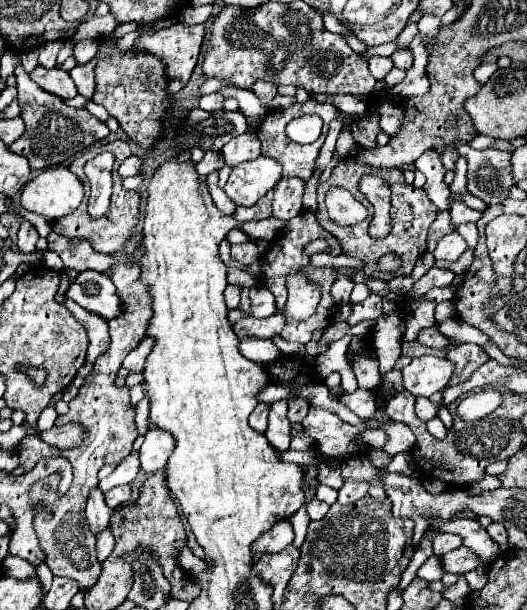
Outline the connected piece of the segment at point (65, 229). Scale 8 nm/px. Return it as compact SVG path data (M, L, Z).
M115 140L103 143L100 146L93 145L93 147L87 147L87 149L78 153L81 157L77 157L77 159L73 159L73 161L69 163L69 169L71 169L75 175L83 175L83 167L86 161L92 159L101 151L109 151L115 154L115 163L112 171L113 181L115 181L115 183L113 183L111 205L109 205L107 215L103 215L103 217L97 219L97 221L89 219L87 202L88 196L90 195L90 187L87 185L88 182L83 181L85 192L83 203L81 203L71 215L65 215L63 219L55 221L55 223L53 223L53 231L59 233L59 235L65 235L65 237L83 237L83 239L91 241L93 249L99 251L99 253L117 253L117 251L119 251L121 247L125 247L125 243L131 239L131 231L133 231L133 227L135 227L135 221L139 219L139 203L141 203L141 195L139 195L137 191L127 191L127 189L123 187L123 177L118 173L120 164L132 155L129 144L123 140Z

